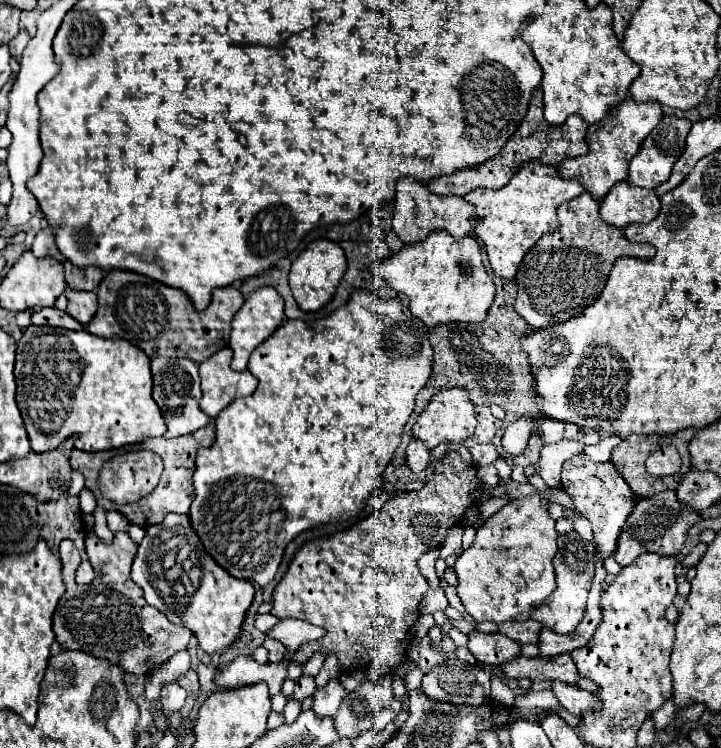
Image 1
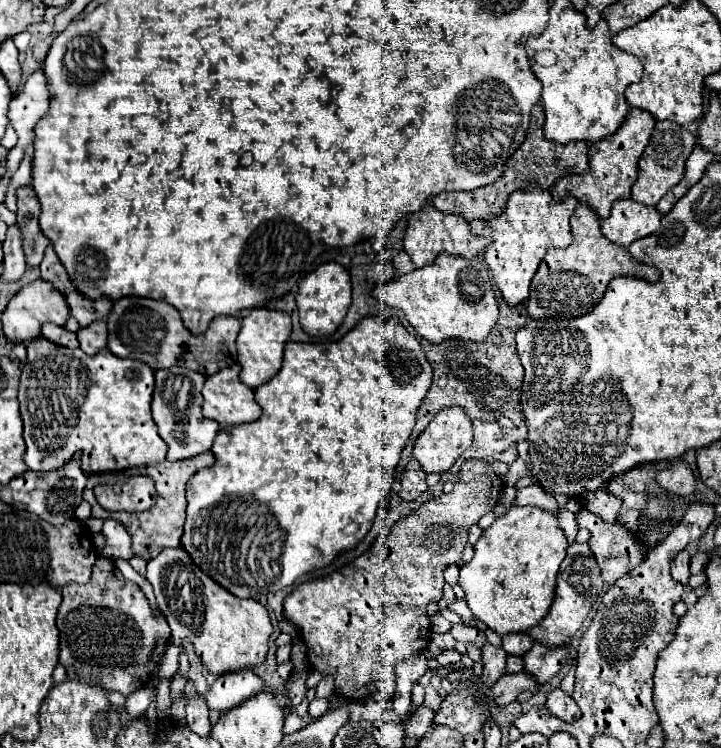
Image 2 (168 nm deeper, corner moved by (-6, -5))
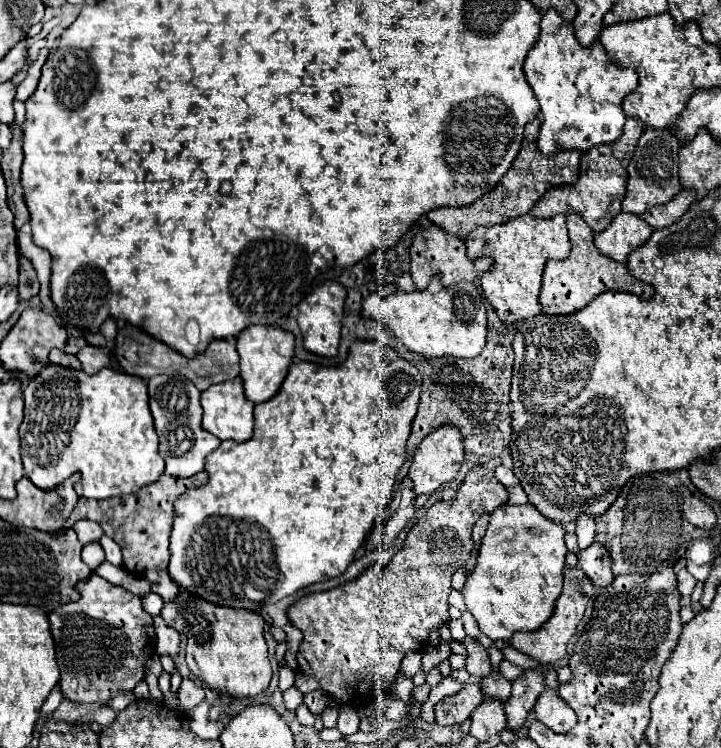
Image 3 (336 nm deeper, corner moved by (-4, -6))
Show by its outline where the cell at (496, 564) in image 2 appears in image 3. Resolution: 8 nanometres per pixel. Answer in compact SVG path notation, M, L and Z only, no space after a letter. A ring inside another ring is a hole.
M531 503L505 505L491 513L487 533L481 539L477 565L467 575L463 597L479 629L489 639L509 641L517 631L539 629L553 613L563 587L565 527L555 525Z

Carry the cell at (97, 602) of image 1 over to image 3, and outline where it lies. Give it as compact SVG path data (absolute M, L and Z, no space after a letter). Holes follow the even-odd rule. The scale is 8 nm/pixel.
M91 575L91 579L77 583L79 601L65 603L49 613L51 633L57 647L57 663L61 671L59 687L63 695L71 701L79 703L109 703L119 691L131 691L145 675L145 665L155 653L155 629L151 623L151 615L143 611L141 599L127 593L123 587L101 579L99 575Z

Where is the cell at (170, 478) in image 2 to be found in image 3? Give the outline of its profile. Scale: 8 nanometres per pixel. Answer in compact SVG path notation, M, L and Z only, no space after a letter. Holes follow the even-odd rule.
M199 471L189 479L177 479L171 475L161 475L157 483L149 483L135 491L133 495L121 495L121 499L85 499L81 497L77 507L67 519L65 527L71 527L77 519L93 519L103 531L119 543L123 551L123 567L135 575L137 579L149 579L155 585L151 591L163 597L163 601L171 601L177 597L177 587L173 585L167 563L169 563L169 535L173 527L173 503L179 495L183 495L189 487L197 487L207 483L207 471Z

